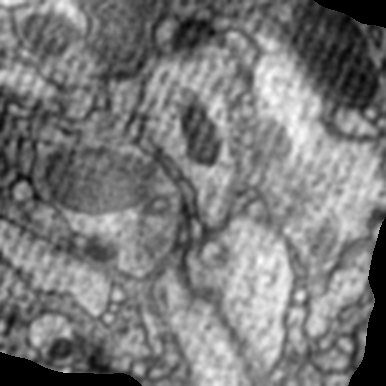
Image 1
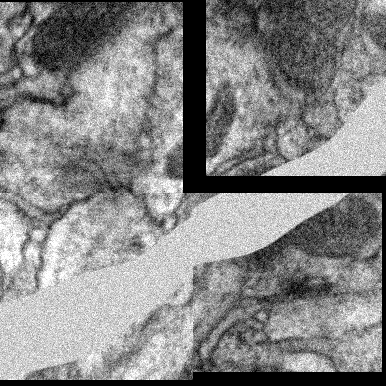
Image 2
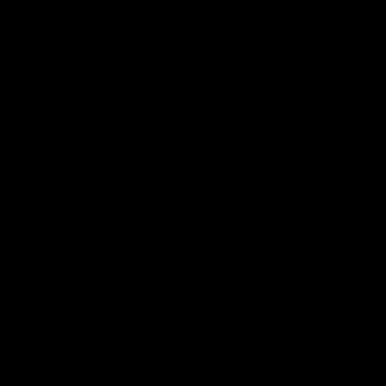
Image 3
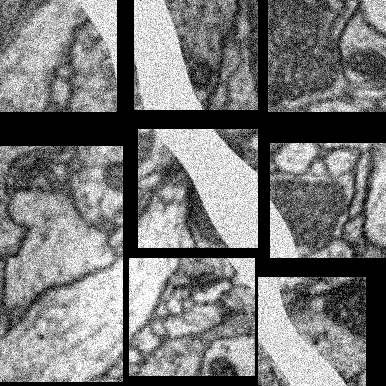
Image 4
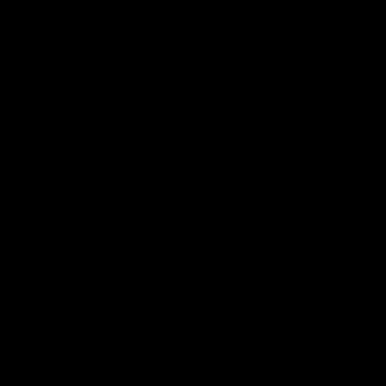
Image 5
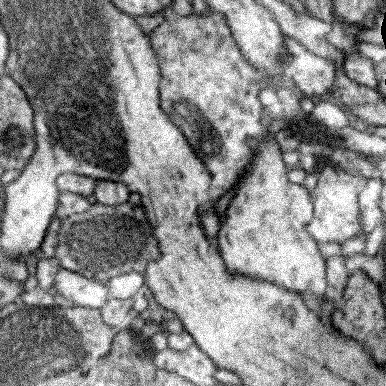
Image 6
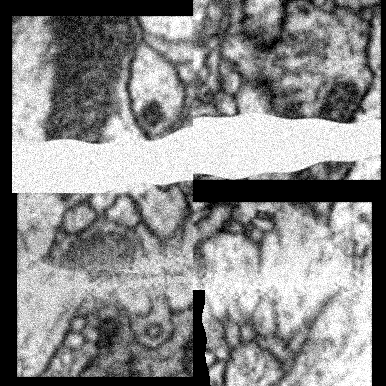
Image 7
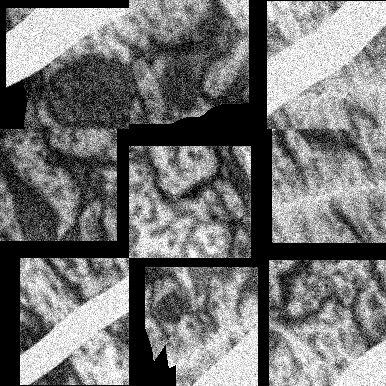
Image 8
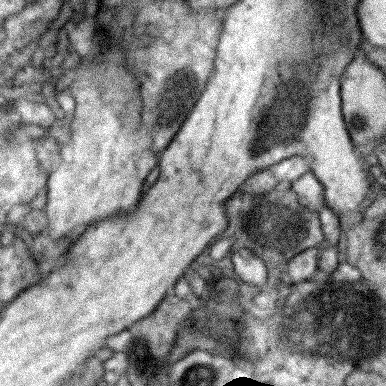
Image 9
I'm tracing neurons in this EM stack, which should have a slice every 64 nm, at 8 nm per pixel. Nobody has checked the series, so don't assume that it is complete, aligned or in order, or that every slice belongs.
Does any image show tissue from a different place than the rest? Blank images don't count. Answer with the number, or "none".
8

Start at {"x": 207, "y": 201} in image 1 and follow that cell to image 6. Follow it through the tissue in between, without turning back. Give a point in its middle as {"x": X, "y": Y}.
{"x": 209, "y": 90}

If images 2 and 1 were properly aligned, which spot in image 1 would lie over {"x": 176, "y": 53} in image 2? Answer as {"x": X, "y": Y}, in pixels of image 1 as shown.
{"x": 234, "y": 54}

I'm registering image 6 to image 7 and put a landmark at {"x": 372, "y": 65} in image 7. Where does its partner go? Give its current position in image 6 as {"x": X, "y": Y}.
{"x": 155, "y": 80}

